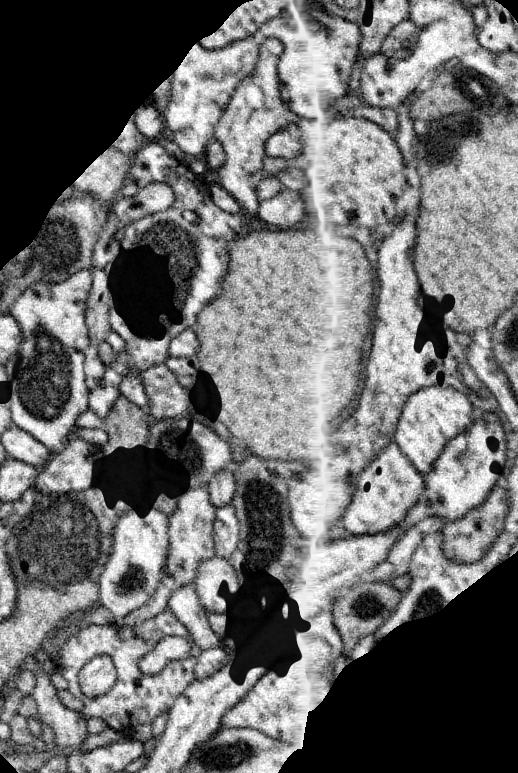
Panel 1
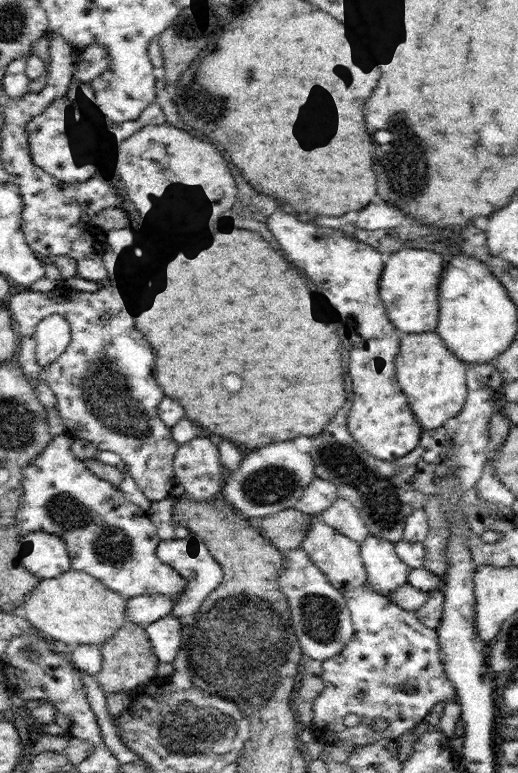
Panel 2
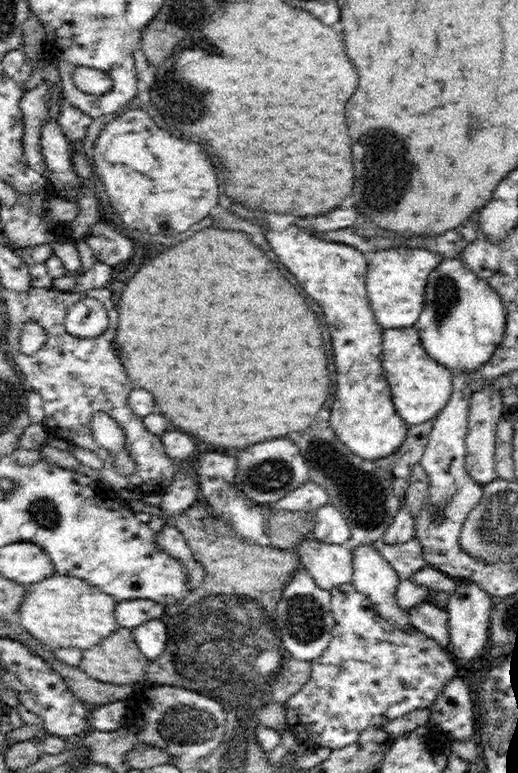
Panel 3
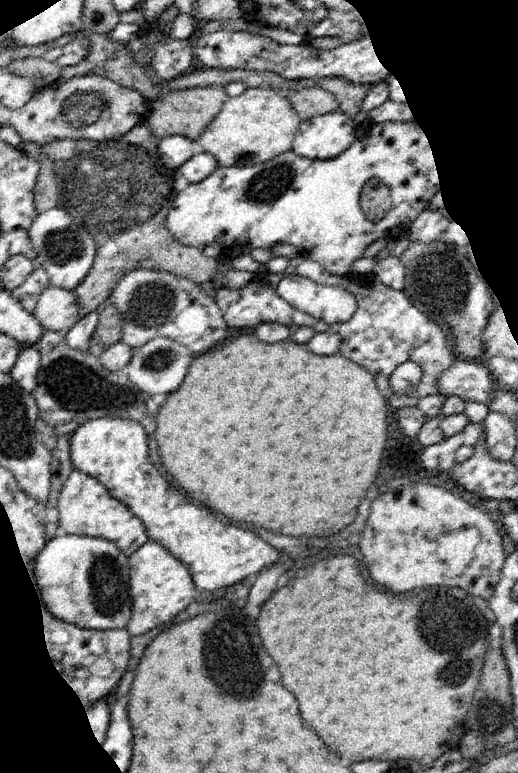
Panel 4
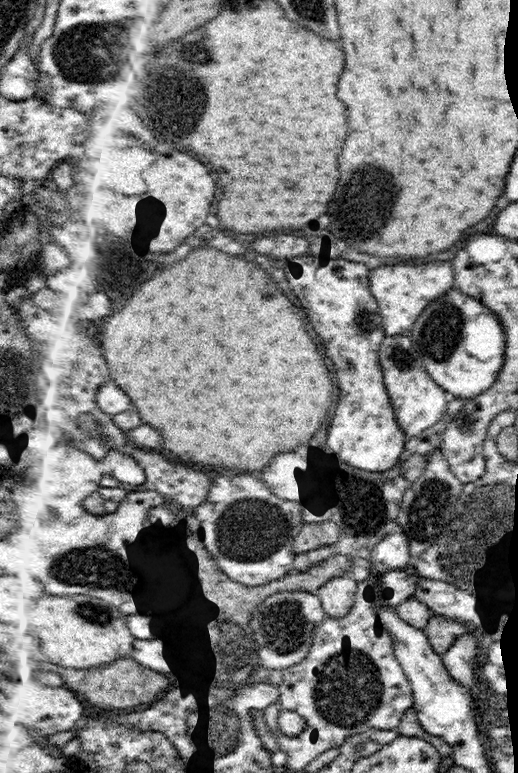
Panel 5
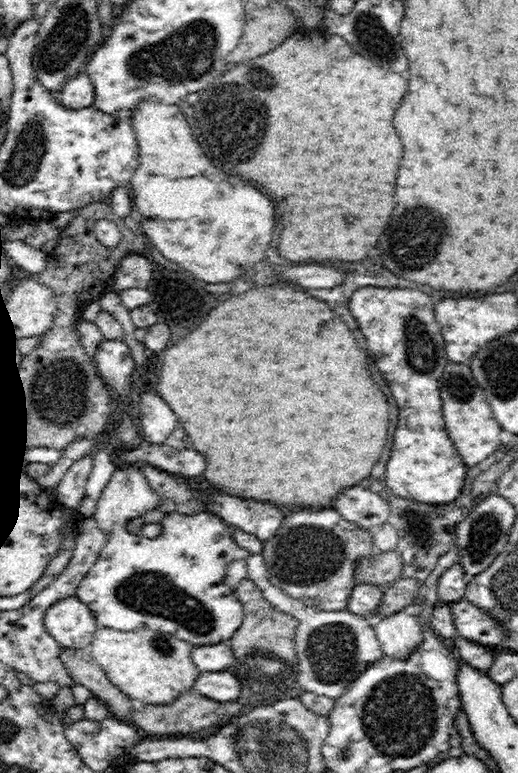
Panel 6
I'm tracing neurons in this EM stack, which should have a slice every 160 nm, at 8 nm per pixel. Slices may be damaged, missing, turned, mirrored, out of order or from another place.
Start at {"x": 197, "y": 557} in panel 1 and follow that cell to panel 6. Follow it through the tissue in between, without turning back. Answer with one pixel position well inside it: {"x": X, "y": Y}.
{"x": 400, "y": 636}

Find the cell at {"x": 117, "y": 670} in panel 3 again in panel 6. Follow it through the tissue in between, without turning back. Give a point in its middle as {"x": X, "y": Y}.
{"x": 191, "y": 712}

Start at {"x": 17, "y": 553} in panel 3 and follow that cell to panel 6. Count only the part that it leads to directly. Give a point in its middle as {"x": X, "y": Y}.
{"x": 72, "y": 624}

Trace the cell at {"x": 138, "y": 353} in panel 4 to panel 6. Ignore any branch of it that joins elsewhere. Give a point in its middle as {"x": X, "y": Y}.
{"x": 364, "y": 508}

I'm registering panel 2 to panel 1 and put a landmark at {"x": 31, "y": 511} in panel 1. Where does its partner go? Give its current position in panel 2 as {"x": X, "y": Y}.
{"x": 195, "y": 636}

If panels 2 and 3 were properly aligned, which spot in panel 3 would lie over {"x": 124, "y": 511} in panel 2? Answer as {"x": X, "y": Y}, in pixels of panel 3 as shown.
{"x": 105, "y": 505}

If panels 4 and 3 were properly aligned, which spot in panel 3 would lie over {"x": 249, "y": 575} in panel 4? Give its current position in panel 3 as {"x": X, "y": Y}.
{"x": 324, "y": 247}

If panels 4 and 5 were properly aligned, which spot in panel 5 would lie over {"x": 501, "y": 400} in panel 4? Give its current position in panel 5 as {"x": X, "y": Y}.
{"x": 4, "y": 271}

